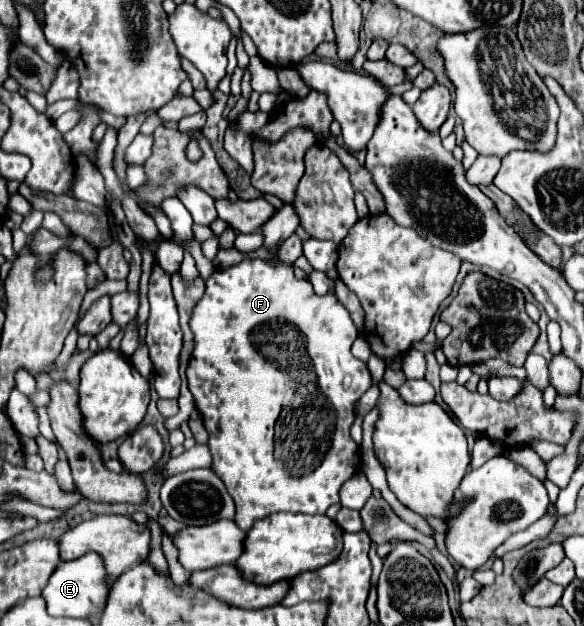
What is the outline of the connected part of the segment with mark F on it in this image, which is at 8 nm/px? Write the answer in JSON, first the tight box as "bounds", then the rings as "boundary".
{"bounds":[187,260,371,532],"boundary":[[[243,260],[231,268],[215,270],[213,276],[205,282],[205,294],[197,302],[191,318],[191,330],[195,336],[195,350],[191,354],[191,362],[187,368],[187,382],[189,390],[195,398],[195,406],[203,416],[203,424],[209,432],[209,450],[213,456],[213,472],[223,480],[227,486],[227,492],[231,494],[237,514],[235,524],[247,532],[253,524],[253,520],[259,520],[263,516],[275,514],[275,512],[293,512],[293,514],[325,514],[329,506],[339,504],[339,490],[343,482],[347,482],[359,468],[359,444],[351,438],[349,428],[355,420],[355,404],[357,400],[371,388],[371,374],[367,370],[367,364],[357,360],[351,354],[351,344],[357,338],[357,328],[353,326],[349,312],[339,304],[339,300],[331,296],[317,296],[311,288],[309,280],[299,280],[293,274],[291,266],[271,266],[265,260]]]}

